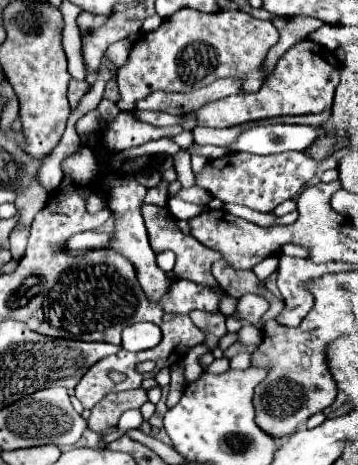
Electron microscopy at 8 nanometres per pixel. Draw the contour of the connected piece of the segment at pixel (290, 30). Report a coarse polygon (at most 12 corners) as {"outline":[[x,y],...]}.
{"outline":[[309,16],[275,18],[279,42],[263,62],[265,80],[277,58],[293,44],[305,40],[323,22]]}

